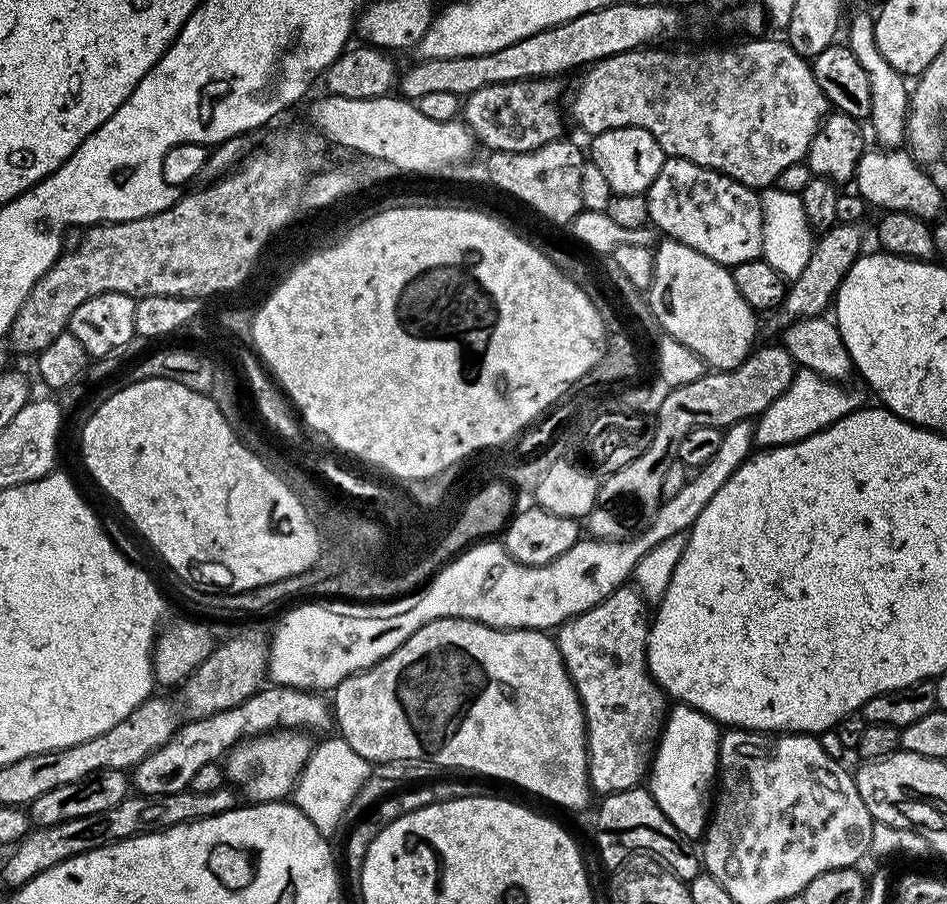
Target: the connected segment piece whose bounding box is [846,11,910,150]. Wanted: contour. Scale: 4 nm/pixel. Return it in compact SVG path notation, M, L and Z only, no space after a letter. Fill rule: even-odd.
M856 12L846 20L846 43L848 49L858 58L862 70L866 70L866 78L870 78L870 114L867 123L872 124L872 132L881 149L900 148L908 134L908 109L910 107L910 84L898 70L894 70L876 46L873 13Z

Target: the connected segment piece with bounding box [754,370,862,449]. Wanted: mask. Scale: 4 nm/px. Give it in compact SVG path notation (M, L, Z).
M797 371L791 386L755 421L755 443L765 449L778 448L781 444L797 444L798 441L829 428L834 421L849 416L861 407L862 400L843 387L843 383L825 379L816 372Z

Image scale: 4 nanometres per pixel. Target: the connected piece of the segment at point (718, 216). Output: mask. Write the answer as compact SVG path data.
M668 158L665 159L662 170L658 170L658 178L650 182L646 195L650 206L648 219L651 227L667 239L682 242L690 246L690 250L698 250L698 254L706 254L706 258L725 266L763 257L763 208L761 193L757 189L747 188L726 174L703 168L689 160Z

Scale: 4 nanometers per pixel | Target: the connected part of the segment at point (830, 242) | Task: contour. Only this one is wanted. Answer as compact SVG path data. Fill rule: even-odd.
M837 223L827 232L819 233L813 243L809 261L802 272L790 280L784 293L784 300L780 303L778 315L784 322L802 321L823 317L835 301L836 291L846 278L850 266L865 251L864 232L860 224ZM828 308L828 311L826 311Z

